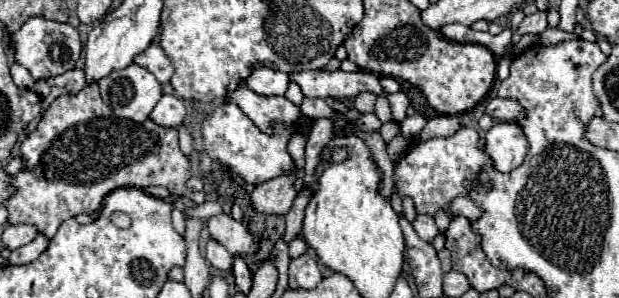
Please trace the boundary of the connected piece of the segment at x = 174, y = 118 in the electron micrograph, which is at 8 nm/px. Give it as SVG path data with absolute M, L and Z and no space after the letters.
M164 94L162 100L156 104L156 108L150 114L150 118L164 128L178 128L184 116L186 116L184 102L172 94Z

